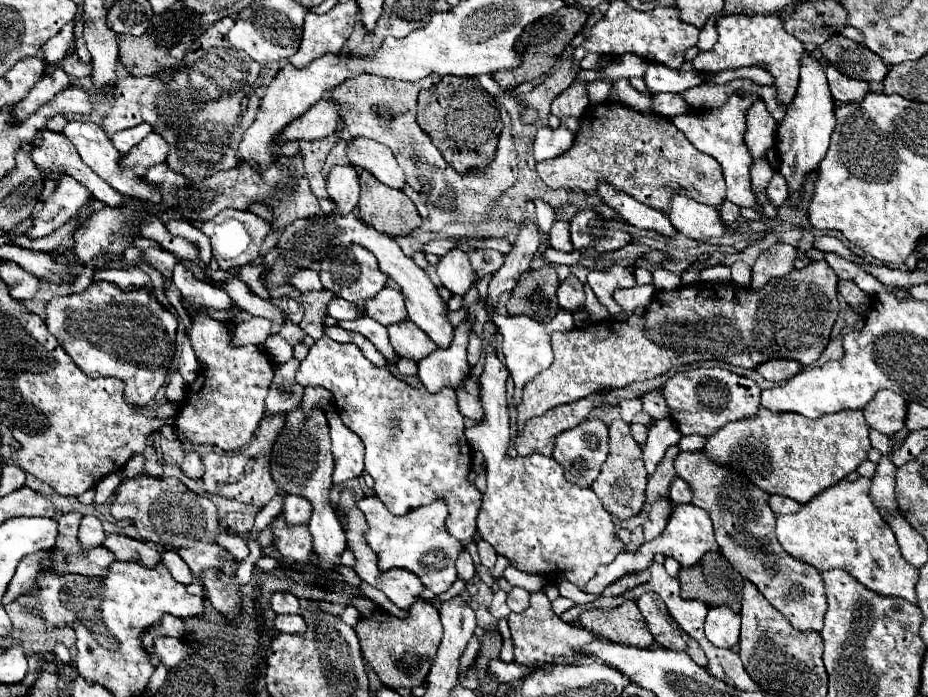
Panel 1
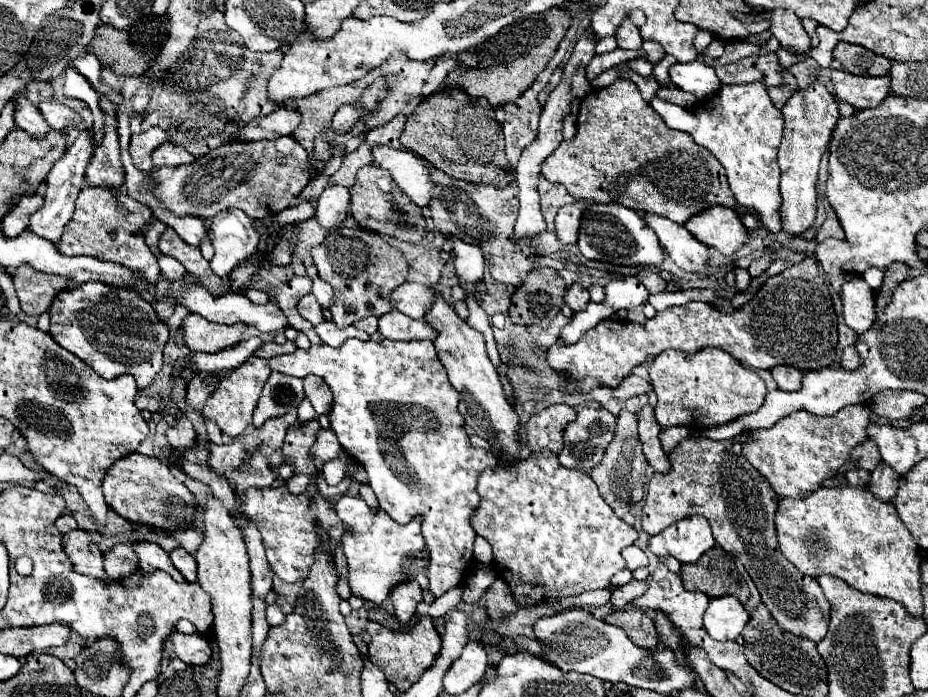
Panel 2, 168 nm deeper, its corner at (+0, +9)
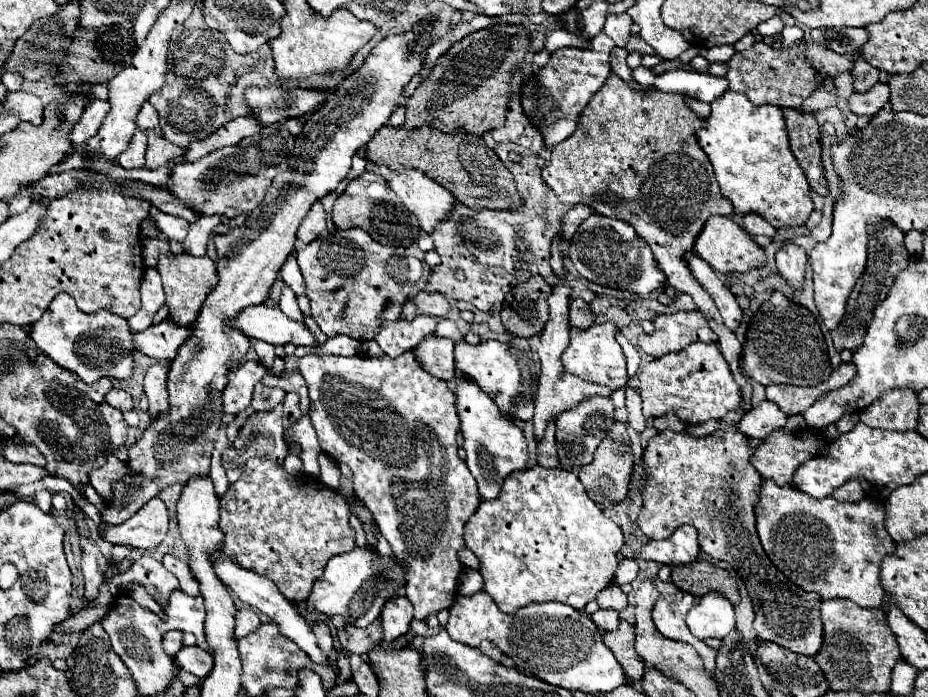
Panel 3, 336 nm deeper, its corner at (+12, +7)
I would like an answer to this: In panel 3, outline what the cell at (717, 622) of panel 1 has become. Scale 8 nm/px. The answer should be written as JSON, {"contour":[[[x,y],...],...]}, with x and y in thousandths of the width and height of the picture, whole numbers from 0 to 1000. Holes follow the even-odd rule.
{"contour":[[[762,851],[740,879],[740,900],[755,920],[779,917],[792,902],[790,868],[775,851]]]}

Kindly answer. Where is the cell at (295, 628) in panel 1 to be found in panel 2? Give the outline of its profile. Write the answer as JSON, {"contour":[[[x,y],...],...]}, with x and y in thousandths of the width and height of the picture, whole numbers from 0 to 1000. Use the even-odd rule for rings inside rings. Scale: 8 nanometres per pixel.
{"contour":[[[288,868],[286,885],[288,885],[288,894],[292,894],[292,900],[296,900],[296,897],[303,897],[303,894],[305,894],[305,888],[307,888],[305,877],[303,877],[298,868]]]}

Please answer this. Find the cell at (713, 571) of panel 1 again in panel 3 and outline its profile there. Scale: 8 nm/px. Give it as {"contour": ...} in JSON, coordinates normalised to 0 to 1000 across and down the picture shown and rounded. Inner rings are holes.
{"contour":[[[747,805],[742,811],[727,811],[723,822],[725,839],[745,854],[762,854],[766,848],[777,851],[790,868],[796,865],[796,845],[792,831],[777,813],[764,805]]]}

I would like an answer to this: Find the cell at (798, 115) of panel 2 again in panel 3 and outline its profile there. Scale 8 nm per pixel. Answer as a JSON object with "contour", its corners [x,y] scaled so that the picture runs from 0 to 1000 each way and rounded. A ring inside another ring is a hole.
{"contour":[[[846,346],[846,352],[837,360],[837,386],[839,386],[839,392],[859,415],[865,406],[867,377],[870,377],[867,357],[857,352],[855,346]]]}

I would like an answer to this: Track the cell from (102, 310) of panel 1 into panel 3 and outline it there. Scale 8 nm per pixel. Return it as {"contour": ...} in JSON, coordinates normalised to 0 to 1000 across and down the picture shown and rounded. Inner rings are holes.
{"contour":[[[64,420],[44,458],[33,466],[33,484],[42,504],[55,512],[61,524],[83,535],[92,549],[102,549],[109,541],[141,544],[145,532],[143,481],[145,478],[135,455],[120,449],[117,443],[89,449],[72,420]]]}

